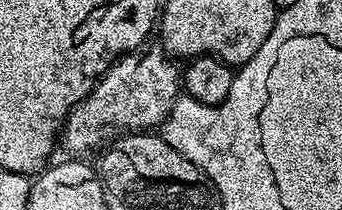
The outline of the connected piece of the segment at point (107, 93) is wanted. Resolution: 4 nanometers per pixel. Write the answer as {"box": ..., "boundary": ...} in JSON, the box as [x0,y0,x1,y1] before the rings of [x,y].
{"box":[60,51,180,155],"boundary":[[[135,51],[118,58],[94,84],[93,91],[67,115],[60,141],[71,154],[86,155],[82,153],[96,148],[97,145],[105,146],[125,134],[153,130],[161,126],[162,120],[170,114],[170,108],[174,106],[175,99],[180,96],[179,66],[174,66],[177,64],[165,52],[146,52]]]}

